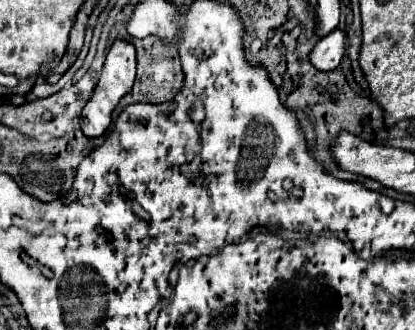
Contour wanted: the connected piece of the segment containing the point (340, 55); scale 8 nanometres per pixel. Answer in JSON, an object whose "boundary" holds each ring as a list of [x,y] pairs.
{"boundary":[[[334,29],[332,33],[328,33],[326,37],[322,37],[318,41],[318,45],[314,47],[314,51],[310,53],[310,61],[316,69],[320,71],[330,71],[334,67],[338,67],[338,63],[344,59],[348,51],[348,39],[346,33],[342,29]]]}

